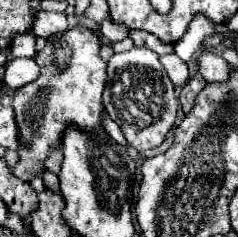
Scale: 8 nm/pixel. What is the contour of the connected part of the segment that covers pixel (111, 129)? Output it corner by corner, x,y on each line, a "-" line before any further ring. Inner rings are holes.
106,112
103,113
103,119
102,119
103,127
105,131
112,137
113,140
115,140
117,143
120,143
121,145
124,145
124,147
128,147
128,143
118,126
112,119
108,116

